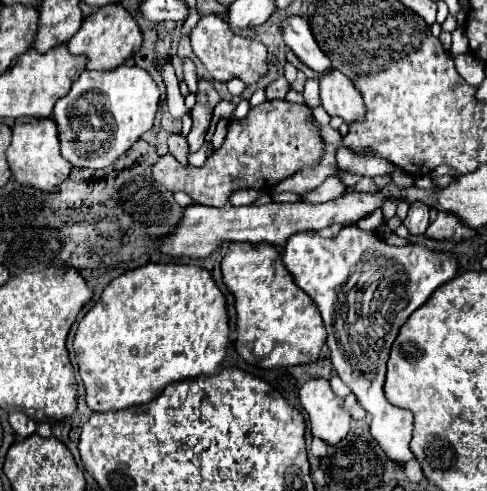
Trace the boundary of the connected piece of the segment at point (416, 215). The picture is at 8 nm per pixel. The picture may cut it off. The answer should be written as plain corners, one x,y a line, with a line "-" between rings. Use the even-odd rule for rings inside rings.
422,202
412,204
408,210
408,216
404,220
404,226
408,228
408,232
412,236
422,236
428,228
428,206
424,206

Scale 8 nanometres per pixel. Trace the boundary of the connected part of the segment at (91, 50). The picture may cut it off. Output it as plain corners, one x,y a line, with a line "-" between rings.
120,4
104,6
98,12
94,12
92,16
84,18
82,28
68,42
68,50
74,56
80,54
80,56
88,58
86,70
114,70
120,64
124,64
124,60
134,56
134,52
138,52
140,46
142,46
142,32
140,32
136,20

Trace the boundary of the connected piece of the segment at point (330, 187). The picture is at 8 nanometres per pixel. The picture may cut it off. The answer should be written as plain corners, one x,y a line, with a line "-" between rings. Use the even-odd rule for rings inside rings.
328,176
328,180
322,186
302,194
302,202
328,202
328,200
334,200
336,196
342,196
344,192
346,192
346,186
340,182
340,178

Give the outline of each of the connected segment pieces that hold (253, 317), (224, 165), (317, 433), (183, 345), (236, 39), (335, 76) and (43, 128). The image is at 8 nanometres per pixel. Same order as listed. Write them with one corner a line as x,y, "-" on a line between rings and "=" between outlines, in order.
230,244
226,256
222,258
220,264
222,270
222,280
226,288
234,296
234,308
236,308
236,352
250,362
252,366
258,368
286,368
286,366
298,366
298,364
308,364
318,358
322,344
326,342
326,328
322,324
320,310
312,302
312,298
302,292
288,268
284,268
280,254
274,250
272,244
=
270,100
270,102
264,102
256,108
252,108
246,118
232,120
230,126
228,126
228,136
226,136
222,148
216,150
202,168
182,166
174,156
166,154
154,166
154,180
158,184
166,186
170,192
178,192
178,190
186,192
198,204
224,206
224,204
228,204
228,196
234,190
268,188
268,186
278,184
284,178
290,178
292,174
296,174
304,166
316,164
322,158
322,148
324,148
324,142
318,134
318,128
314,126
314,118
312,118
312,112
310,112
308,106
292,104
292,102
286,102
286,100
=
308,380
302,384
298,398
308,414
314,438
338,444
348,434
352,418
344,408
344,400
332,392
328,380
=
146,264
128,270
104,288
100,300
78,322
74,350
86,388
86,404
94,412
130,408
154,400
172,382
210,376
226,354
226,342
226,302
208,270
190,264
=
202,16
198,26
190,34
190,42
194,54
200,58
200,62
216,82
230,82
232,78
240,78
244,84
254,84
268,72
266,46
258,40
236,36
230,26
218,16
=
338,70
320,76
320,100
330,116
340,116
346,124
358,122
366,114
358,88
=
50,118
42,120
16,120
12,126
12,142
6,150
6,160
12,172
12,180
22,186
32,186
38,190
52,190
62,184
62,180
70,174
72,166
60,154
60,142
56,132
56,122

